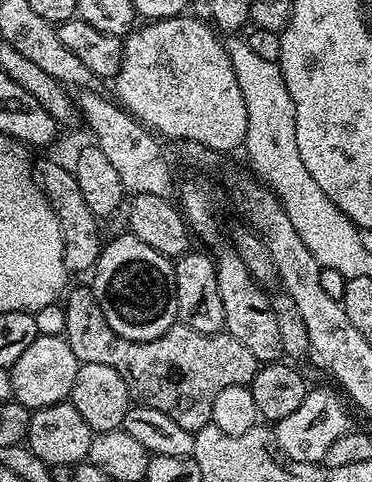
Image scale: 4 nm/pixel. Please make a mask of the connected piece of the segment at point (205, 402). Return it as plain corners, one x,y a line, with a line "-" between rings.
85,284
71,290
63,298
67,316
63,337
67,344
71,344
71,352
75,352
78,363
115,368
115,372
123,376
123,384
127,384
127,392
134,403
155,408
163,412
163,416
171,416
179,428
196,432
210,425
215,396
219,396
223,388
249,386
257,375
257,358
227,332
208,334
195,332
195,328
184,324
175,324
155,340
127,340
103,320
103,312
93,299
92,285

